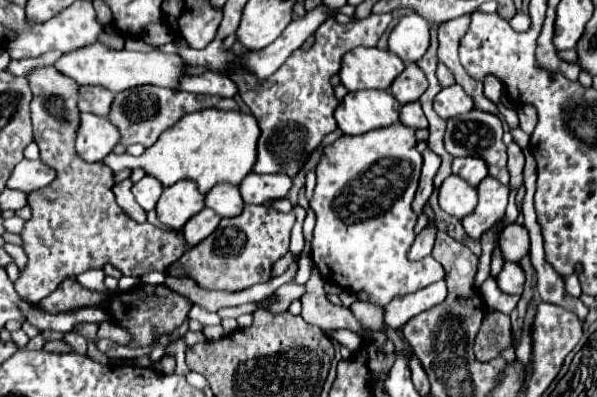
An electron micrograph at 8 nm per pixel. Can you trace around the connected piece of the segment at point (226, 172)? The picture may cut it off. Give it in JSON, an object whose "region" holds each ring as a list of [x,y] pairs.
{"region":[[[204,109],[198,113],[184,115],[174,127],[166,129],[158,141],[144,151],[140,157],[114,155],[110,153],[104,161],[114,173],[130,167],[142,167],[148,175],[156,177],[164,187],[178,183],[180,179],[192,179],[198,183],[202,193],[208,193],[216,183],[228,181],[240,185],[240,181],[252,171],[256,163],[256,141],[260,137],[254,115],[242,111],[220,111]]]}

